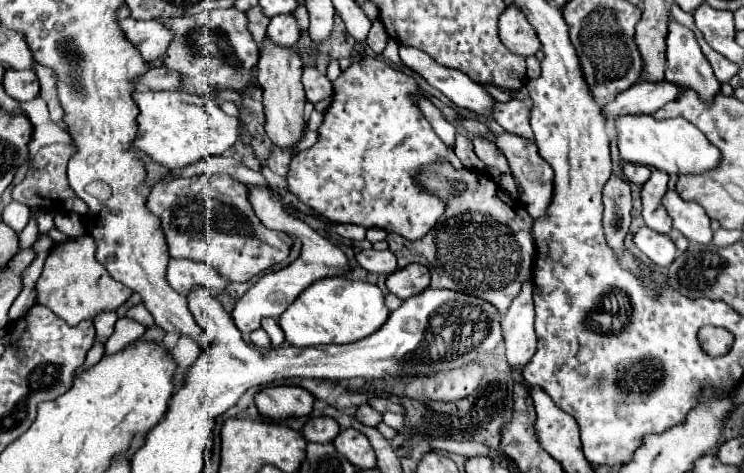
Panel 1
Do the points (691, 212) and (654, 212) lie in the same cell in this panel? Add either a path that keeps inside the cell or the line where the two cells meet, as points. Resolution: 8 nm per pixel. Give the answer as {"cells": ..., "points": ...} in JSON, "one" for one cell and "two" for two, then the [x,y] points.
{"cells":"two","points":[[669,190],[666,193],[666,195],[663,196],[662,205],[666,208],[667,214],[671,217],[671,222],[673,222],[673,228]]}

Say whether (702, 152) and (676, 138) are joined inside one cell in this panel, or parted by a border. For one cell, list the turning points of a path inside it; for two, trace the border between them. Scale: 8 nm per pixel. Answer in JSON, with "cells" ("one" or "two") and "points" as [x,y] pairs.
{"cells":"one","points":[[691,141]]}

